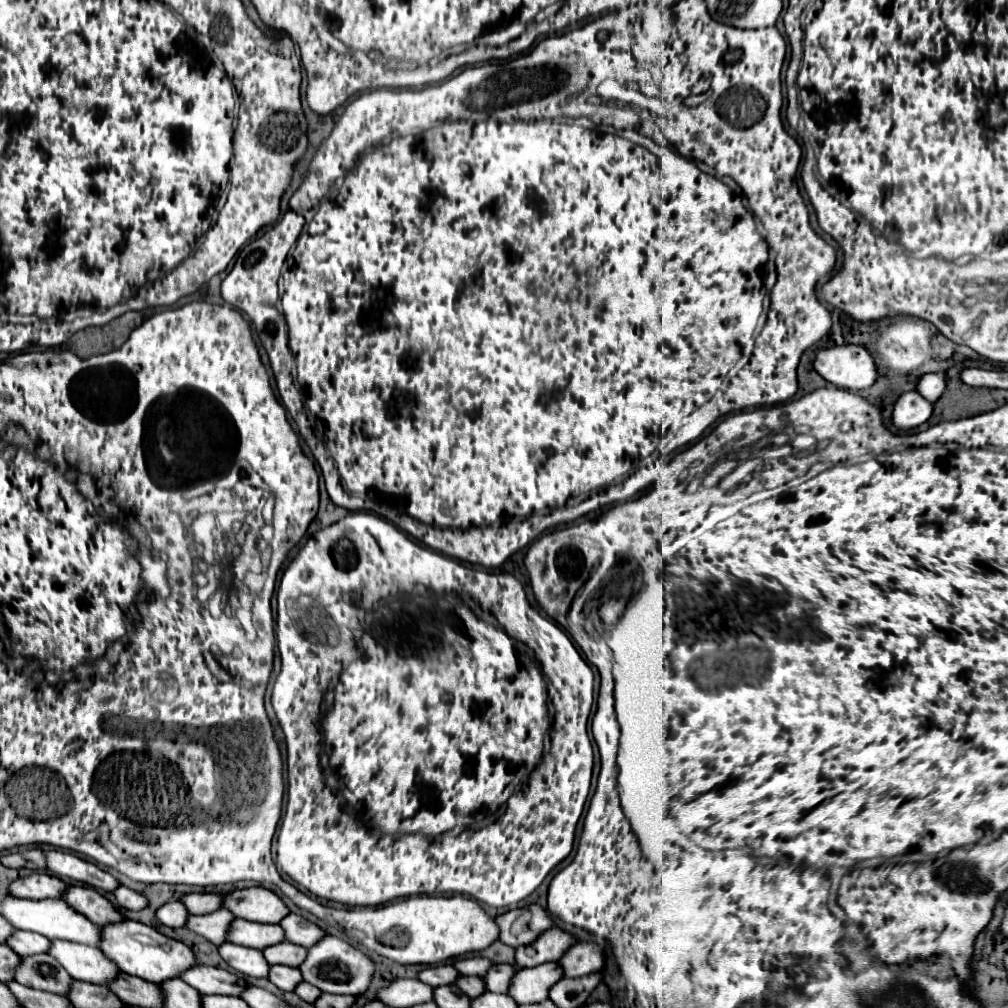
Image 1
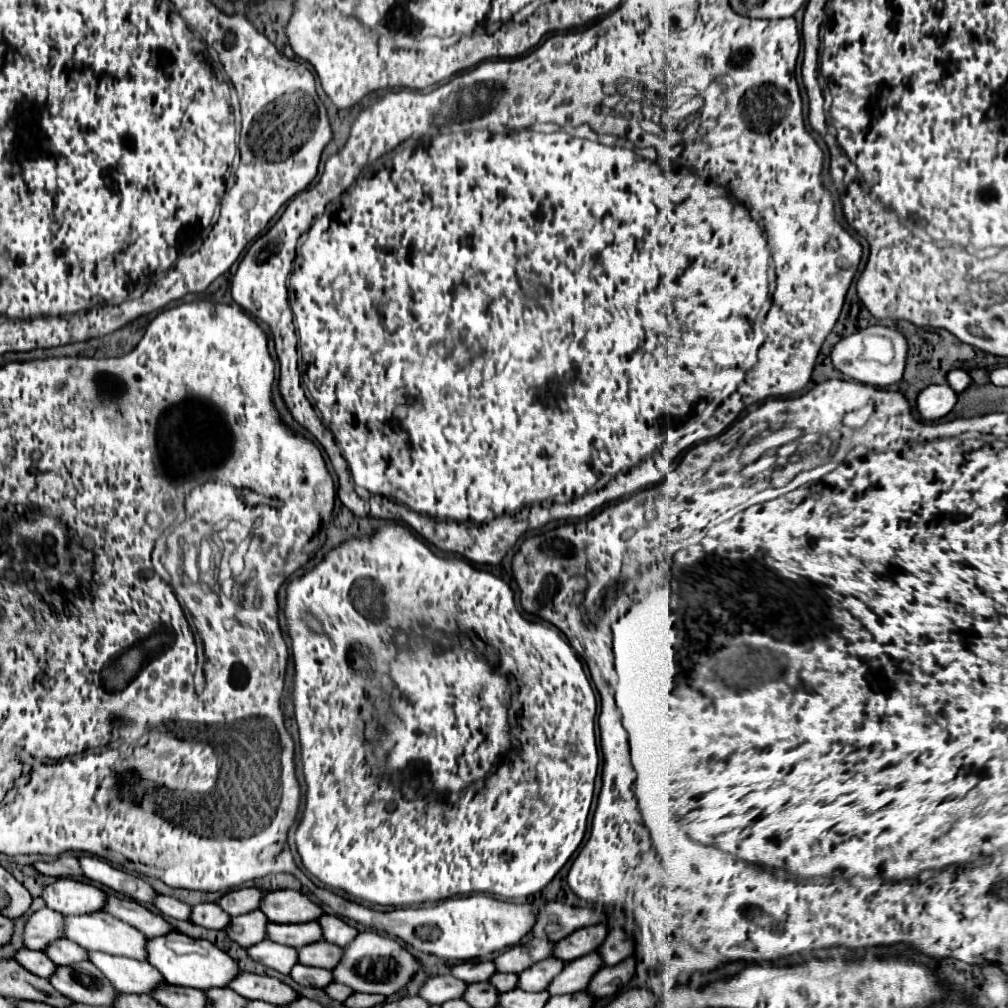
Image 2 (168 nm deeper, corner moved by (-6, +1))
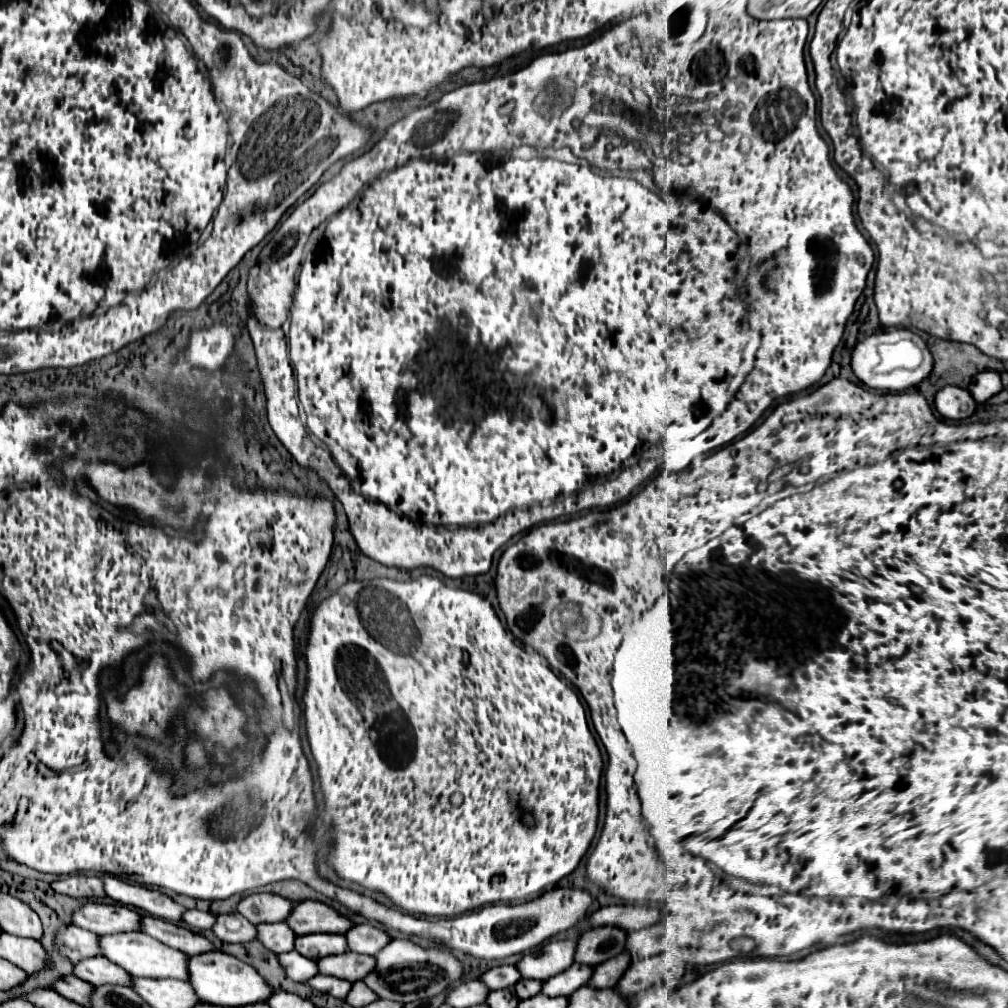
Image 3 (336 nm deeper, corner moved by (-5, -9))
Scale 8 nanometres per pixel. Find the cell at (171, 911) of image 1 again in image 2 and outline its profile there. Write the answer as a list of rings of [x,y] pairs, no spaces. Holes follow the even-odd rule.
[[[198,904],[194,906],[190,922],[204,926],[204,928],[214,928],[214,930],[224,930],[230,926],[230,914],[226,914],[218,904]]]

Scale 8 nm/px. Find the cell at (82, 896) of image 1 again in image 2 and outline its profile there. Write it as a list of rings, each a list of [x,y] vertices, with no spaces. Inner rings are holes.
[[[110,896],[106,902],[106,912],[110,912],[112,916],[116,916],[128,924],[132,924],[134,928],[144,932],[148,938],[166,936],[174,930],[174,926],[170,922],[166,922],[160,914],[148,910],[146,906],[142,906],[134,900],[120,900],[120,898]]]

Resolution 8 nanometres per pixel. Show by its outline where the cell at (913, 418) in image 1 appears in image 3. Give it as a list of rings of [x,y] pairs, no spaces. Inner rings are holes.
[[[945,386],[935,394],[933,408],[945,420],[965,420],[975,412],[977,402],[969,396],[967,390],[957,386]]]

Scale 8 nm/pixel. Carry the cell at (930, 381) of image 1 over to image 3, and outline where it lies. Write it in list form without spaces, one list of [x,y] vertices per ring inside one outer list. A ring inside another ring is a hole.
[[[979,372],[971,384],[967,386],[969,394],[973,394],[973,400],[987,402],[991,396],[995,396],[1001,390],[1001,378],[997,372]]]

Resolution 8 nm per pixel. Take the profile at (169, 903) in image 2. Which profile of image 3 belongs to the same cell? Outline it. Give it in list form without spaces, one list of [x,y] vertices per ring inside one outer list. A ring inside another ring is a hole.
[[[187,910],[181,918],[181,922],[191,930],[207,930],[213,926],[213,920],[215,920],[215,914],[201,912],[201,910]]]

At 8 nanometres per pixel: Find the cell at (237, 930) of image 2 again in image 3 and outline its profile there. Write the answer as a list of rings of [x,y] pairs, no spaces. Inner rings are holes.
[[[281,922],[281,924],[259,924],[257,926],[257,940],[271,952],[281,954],[293,948],[295,934],[293,930]]]

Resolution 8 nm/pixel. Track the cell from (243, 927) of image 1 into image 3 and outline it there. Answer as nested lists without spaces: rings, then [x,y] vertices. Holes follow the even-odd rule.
[[[307,934],[295,938],[295,950],[305,958],[319,960],[329,954],[341,954],[347,946],[341,934]]]

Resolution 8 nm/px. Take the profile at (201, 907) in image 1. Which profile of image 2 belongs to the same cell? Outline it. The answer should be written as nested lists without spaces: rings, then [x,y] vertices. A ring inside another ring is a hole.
[[[240,888],[240,890],[232,890],[228,894],[224,894],[218,904],[230,914],[230,916],[240,916],[240,914],[248,914],[252,910],[260,908],[264,890],[260,888]]]

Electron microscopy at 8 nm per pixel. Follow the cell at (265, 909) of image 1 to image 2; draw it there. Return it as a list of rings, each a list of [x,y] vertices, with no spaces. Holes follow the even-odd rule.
[[[274,890],[266,892],[260,908],[270,922],[296,924],[318,920],[324,910],[298,890]]]

